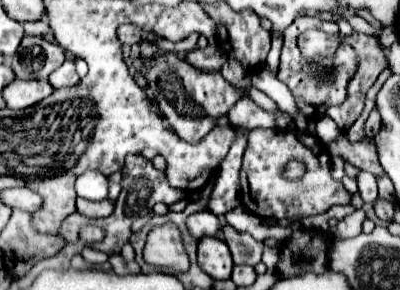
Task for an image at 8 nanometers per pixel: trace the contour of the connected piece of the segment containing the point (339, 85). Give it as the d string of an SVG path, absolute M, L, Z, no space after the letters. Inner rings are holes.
M297 17L287 29L285 29L285 45L281 53L281 65L277 77L291 89L299 113L303 113L307 119L321 119L331 105L343 103L347 97L347 83L351 81L351 75L355 75L359 61L355 51L349 45L339 45L337 53L329 59L329 63L311 63L305 59L297 47L297 37L307 29L321 29L325 33L337 33L337 25L333 21L325 21L319 17Z

